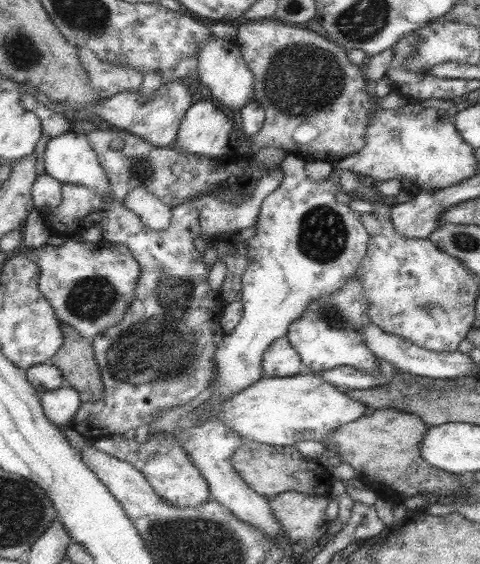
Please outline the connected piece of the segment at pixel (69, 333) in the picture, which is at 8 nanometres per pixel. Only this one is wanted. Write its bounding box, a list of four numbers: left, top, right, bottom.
[47,324,103,402]

